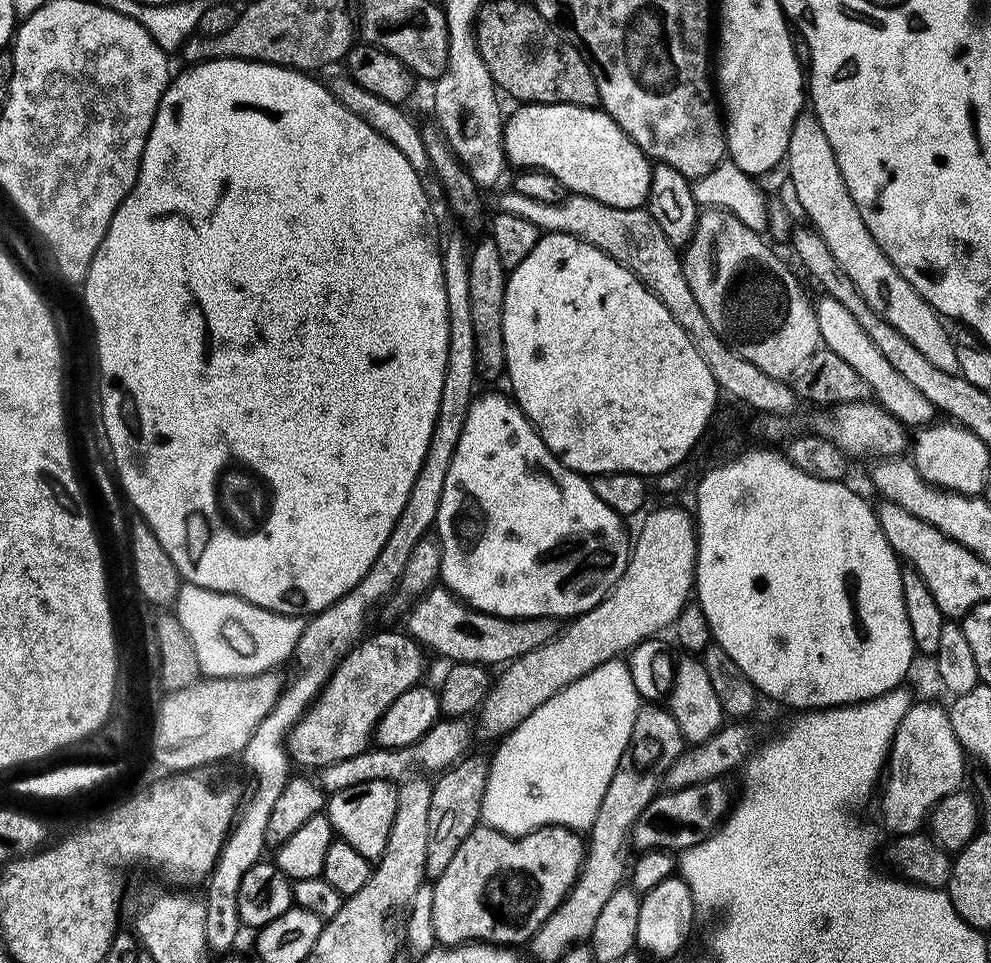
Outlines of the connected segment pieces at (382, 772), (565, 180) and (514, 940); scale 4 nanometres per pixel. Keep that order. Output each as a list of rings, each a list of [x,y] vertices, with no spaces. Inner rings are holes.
[[[441,718],[417,744],[411,748],[389,750],[379,746],[369,746],[364,751],[354,754],[340,762],[327,764],[319,769],[318,783],[325,793],[331,794],[338,790],[346,790],[346,786],[358,786],[362,782],[374,782],[375,780],[388,780],[392,776],[403,777],[408,763],[413,760],[420,768],[425,768],[431,774],[439,774],[446,768],[451,768],[461,756],[469,749],[468,739],[474,736],[474,728],[468,725],[469,721],[464,718]]]
[[[524,104],[517,108],[503,125],[504,154],[509,165],[553,172],[569,193],[589,196],[606,206],[645,207],[653,165],[607,112],[583,104]]]
[[[547,824],[524,836],[508,836],[487,826],[469,832],[451,849],[448,865],[432,884],[437,941],[444,946],[469,942],[520,946],[516,944],[531,941],[580,874],[586,851],[581,833],[563,824]]]

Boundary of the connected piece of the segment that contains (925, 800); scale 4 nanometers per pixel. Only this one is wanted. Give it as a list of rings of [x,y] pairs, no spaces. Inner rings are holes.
[[[913,702],[906,710],[902,722],[898,722],[898,730],[892,739],[892,749],[888,752],[886,779],[882,784],[884,797],[880,800],[880,812],[884,815],[884,824],[896,836],[908,836],[925,827],[926,821],[935,808],[936,803],[946,794],[957,791],[964,780],[964,760],[966,753],[954,734],[954,726],[950,726],[947,707],[940,704],[920,704]]]

